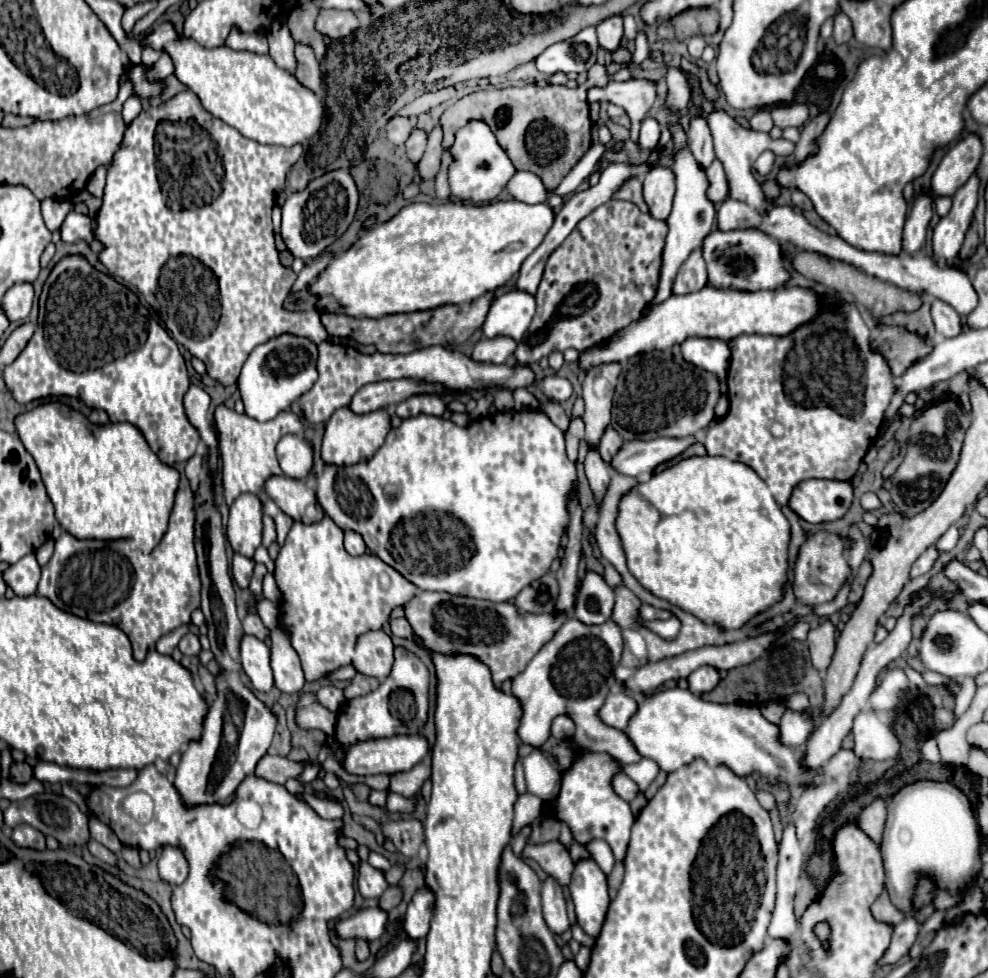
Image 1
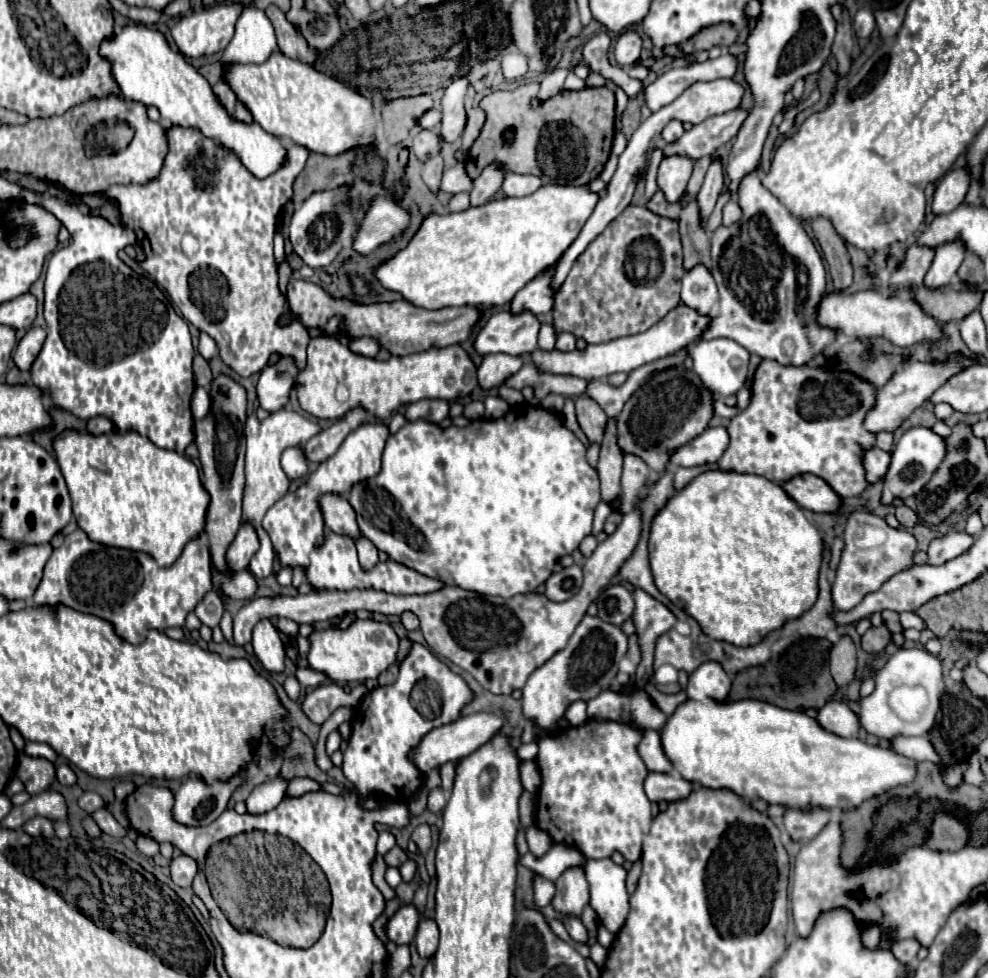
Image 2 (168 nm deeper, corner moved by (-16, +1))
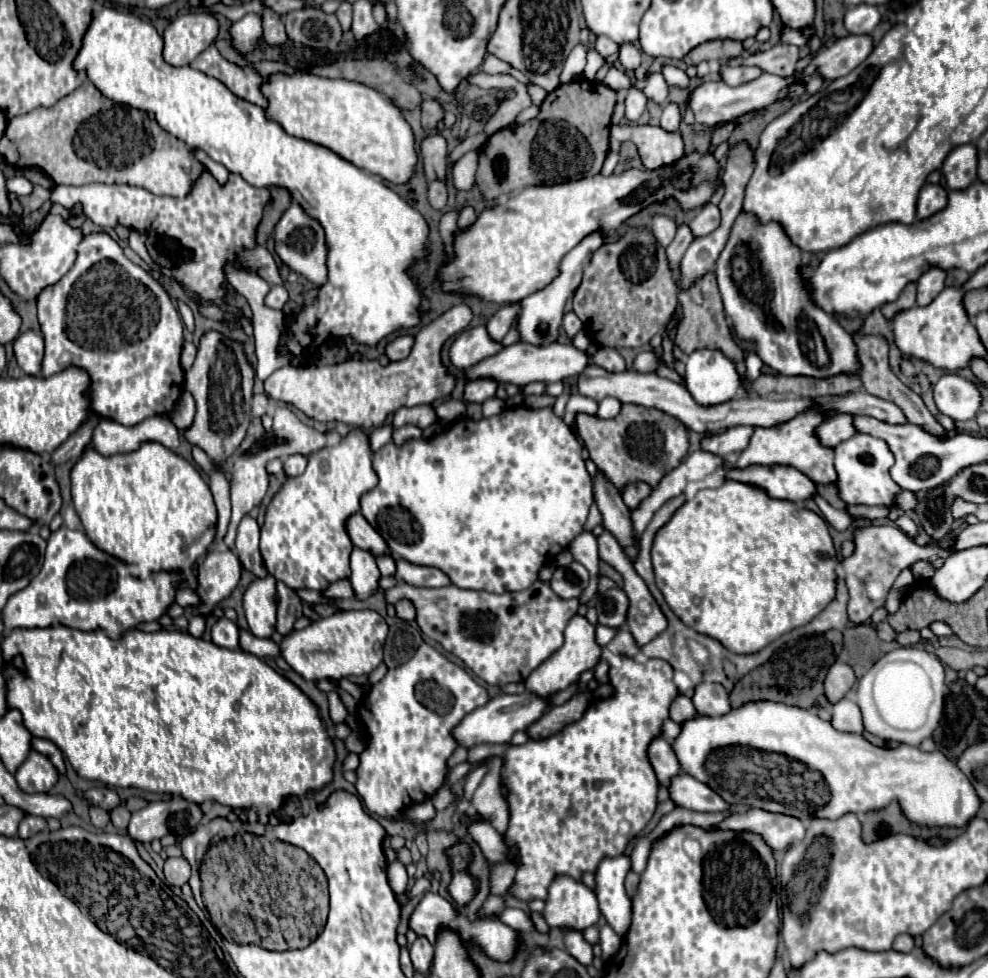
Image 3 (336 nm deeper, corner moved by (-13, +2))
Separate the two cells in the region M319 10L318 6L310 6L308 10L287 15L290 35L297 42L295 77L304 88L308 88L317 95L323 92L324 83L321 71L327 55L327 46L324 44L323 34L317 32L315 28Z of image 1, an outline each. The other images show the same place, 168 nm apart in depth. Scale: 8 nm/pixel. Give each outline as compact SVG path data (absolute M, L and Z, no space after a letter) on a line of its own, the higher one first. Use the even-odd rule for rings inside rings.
M310 6L308 10L294 12L287 15L287 25L292 39L297 43L311 45L315 51L316 60L319 64L324 64L327 55L327 46L323 41L323 34L317 32L315 28L316 18L320 8Z
M297 43L295 56L297 61L295 77L297 77L298 82L314 94L322 94L324 83L321 71L323 66L316 60L312 46Z

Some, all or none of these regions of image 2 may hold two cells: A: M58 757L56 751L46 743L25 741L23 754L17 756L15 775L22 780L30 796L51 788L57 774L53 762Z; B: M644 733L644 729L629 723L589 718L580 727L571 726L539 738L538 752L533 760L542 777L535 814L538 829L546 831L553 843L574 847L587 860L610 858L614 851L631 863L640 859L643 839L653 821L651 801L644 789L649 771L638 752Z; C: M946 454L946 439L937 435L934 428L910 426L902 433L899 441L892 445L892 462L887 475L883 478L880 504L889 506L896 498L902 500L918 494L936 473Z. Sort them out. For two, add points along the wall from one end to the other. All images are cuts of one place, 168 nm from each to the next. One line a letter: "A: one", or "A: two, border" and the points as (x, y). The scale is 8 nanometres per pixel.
A: two, border (23, 754), (47, 757), (52, 762)
B: one
C: one

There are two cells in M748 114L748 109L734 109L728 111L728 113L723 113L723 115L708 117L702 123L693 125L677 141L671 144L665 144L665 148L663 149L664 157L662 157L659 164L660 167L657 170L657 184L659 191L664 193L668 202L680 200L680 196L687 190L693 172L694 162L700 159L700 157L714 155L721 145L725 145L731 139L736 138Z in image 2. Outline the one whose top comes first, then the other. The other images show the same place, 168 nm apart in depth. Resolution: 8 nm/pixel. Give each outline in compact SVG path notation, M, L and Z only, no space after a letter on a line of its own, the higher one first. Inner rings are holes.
M734 109L723 115L708 117L702 123L693 125L677 141L665 144L663 153L665 156L688 156L693 162L700 157L714 155L721 145L736 138L748 114L748 109Z
M684 155L662 157L658 167L657 184L668 202L680 200L687 190L693 172L693 159Z

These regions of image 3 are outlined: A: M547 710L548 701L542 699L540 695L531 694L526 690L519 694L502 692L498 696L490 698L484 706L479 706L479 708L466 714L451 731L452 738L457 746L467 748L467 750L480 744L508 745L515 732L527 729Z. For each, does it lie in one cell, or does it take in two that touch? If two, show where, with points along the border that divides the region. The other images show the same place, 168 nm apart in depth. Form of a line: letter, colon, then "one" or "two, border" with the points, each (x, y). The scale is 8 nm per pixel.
A: one

